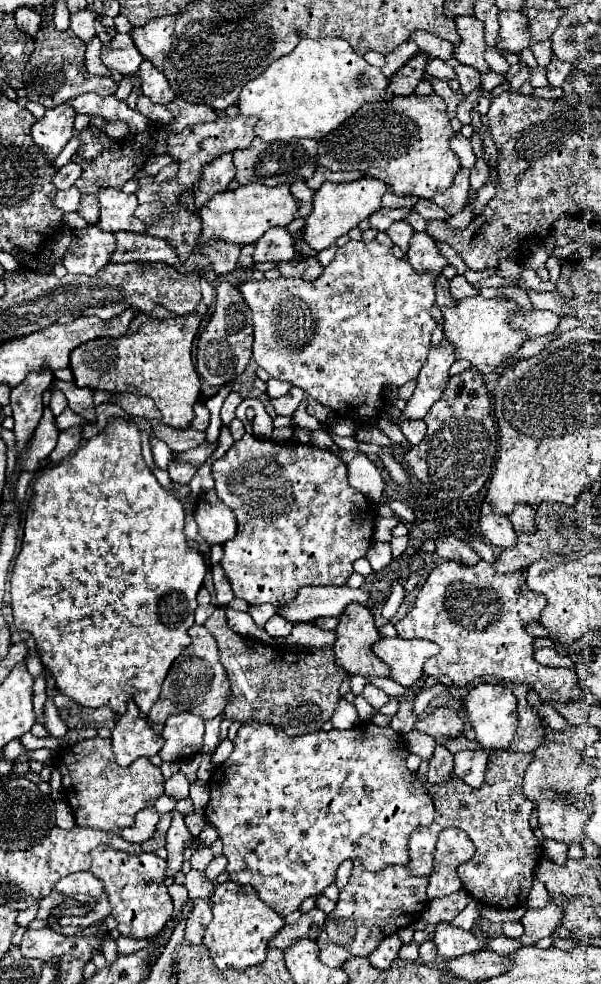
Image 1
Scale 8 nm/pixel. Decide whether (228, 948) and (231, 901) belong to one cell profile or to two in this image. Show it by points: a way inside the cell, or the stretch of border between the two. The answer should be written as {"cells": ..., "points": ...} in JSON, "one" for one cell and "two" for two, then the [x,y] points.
{"cells":"one","points":[[231,924]]}

